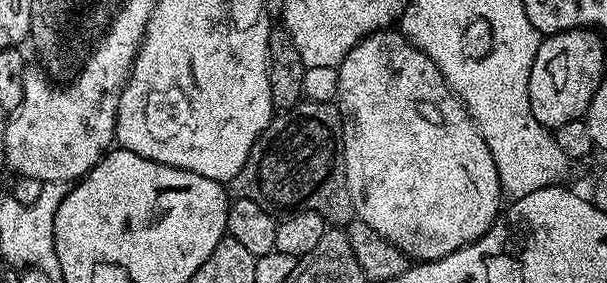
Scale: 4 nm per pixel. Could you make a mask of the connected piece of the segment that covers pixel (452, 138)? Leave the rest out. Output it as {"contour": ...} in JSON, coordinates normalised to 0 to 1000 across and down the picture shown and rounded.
{"contour":[[[616,110],[603,124],[575,187],[562,230],[555,237],[558,304],[554,364],[563,410],[563,583],[570,590],[570,668],[577,678],[577,710],[583,717],[588,774],[598,777],[613,813],[624,820],[646,869],[652,869],[664,898],[682,926],[723,919],[764,866],[789,848],[824,760],[830,721],[824,629],[817,615],[817,572],[811,572],[811,544],[799,509],[797,488],[784,459],[771,389],[755,353],[755,339],[735,300],[735,279],[725,247],[680,155],[674,152],[661,110]]]}

